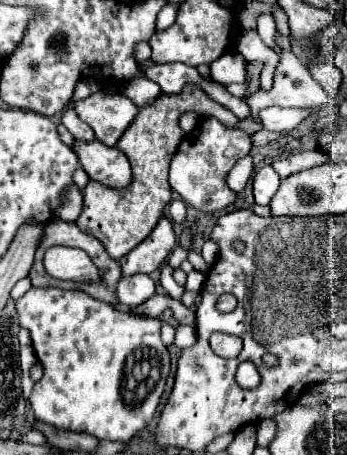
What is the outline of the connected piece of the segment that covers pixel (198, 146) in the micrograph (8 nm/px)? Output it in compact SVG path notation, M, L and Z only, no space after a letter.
M200 117L200 123L184 135L174 159L170 163L170 187L182 195L186 203L198 211L218 211L234 203L236 193L226 185L226 173L240 157L246 157L252 149L250 137L242 131L230 131L216 117Z

